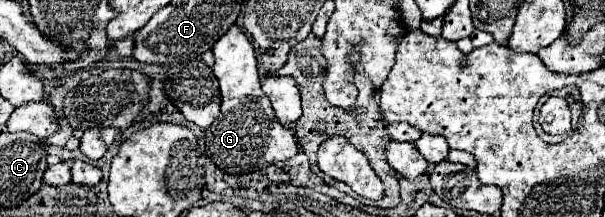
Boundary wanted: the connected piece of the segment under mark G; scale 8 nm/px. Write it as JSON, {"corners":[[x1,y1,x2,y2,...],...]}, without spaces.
{"corners":[[232,26,214,44,212,50,216,58,212,72,220,82,222,106,220,106,220,116,210,124,208,130,204,130,206,156,212,162,218,160,218,166,220,162,222,166,224,164,234,168,244,166,242,172,230,172,230,174,248,174,254,170,262,170,268,164,276,164,280,160,288,160,296,156,298,154,296,136,276,120,270,100,260,90,256,52,252,42,246,38,246,34,238,26]]}

